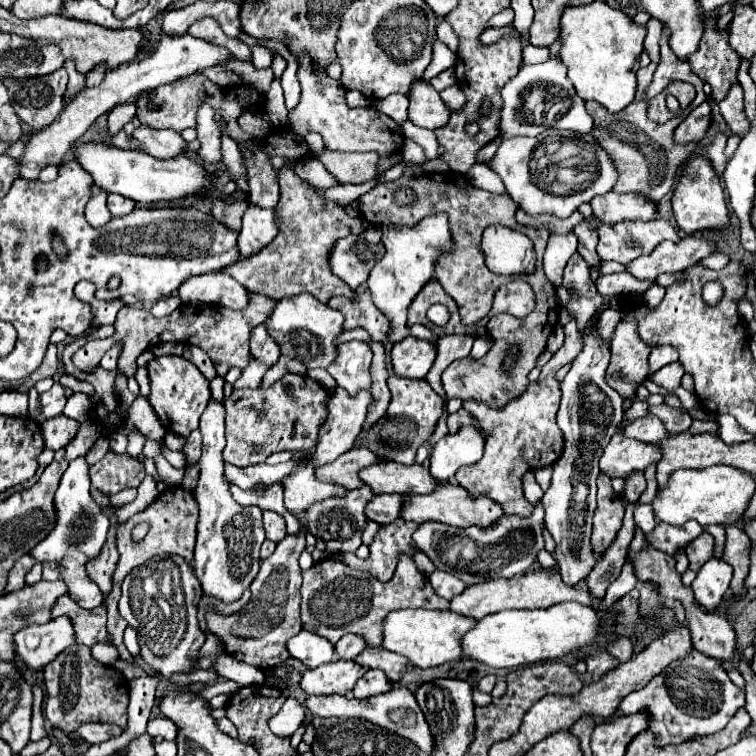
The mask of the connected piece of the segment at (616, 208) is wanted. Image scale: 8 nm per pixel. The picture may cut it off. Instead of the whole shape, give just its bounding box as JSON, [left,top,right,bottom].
[590,193,656,223]

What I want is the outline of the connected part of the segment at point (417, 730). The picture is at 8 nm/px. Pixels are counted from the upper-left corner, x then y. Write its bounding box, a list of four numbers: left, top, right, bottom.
[306,687,432,753]

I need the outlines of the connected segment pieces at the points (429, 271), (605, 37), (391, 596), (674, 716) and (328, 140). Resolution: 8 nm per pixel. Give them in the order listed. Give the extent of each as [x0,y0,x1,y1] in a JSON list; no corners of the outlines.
[[366,213,452,343],[560,1,646,113],[300,557,448,647],[620,649,746,747],[288,53,402,155]]

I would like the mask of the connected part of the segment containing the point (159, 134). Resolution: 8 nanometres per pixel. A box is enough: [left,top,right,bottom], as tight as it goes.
[132,127,186,159]

